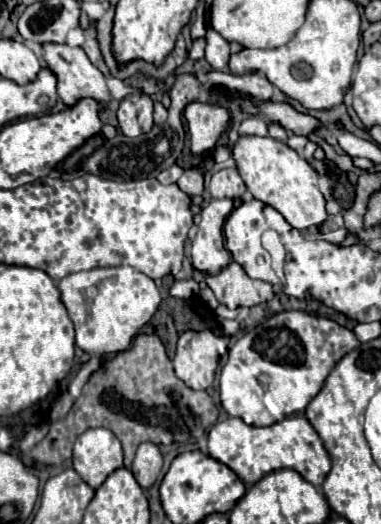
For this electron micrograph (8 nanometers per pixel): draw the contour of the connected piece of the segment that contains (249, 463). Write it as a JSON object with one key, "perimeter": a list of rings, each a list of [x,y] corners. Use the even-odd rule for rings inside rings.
{"perimeter":[[[301,415],[287,417],[271,427],[251,427],[231,417],[219,421],[209,431],[209,455],[233,469],[245,485],[255,485],[263,475],[277,469],[295,469],[311,485],[321,487],[331,469],[331,459],[319,433]]]}

